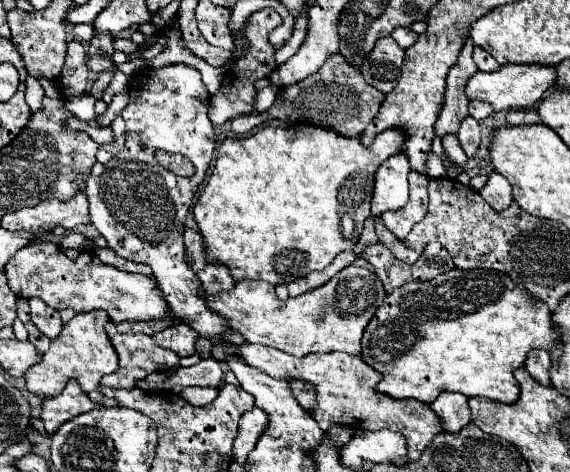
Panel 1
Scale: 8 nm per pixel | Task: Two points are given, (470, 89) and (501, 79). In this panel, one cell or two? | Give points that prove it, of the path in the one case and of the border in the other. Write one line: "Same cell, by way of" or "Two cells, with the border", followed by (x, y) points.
Same cell, by way of (485, 86)

